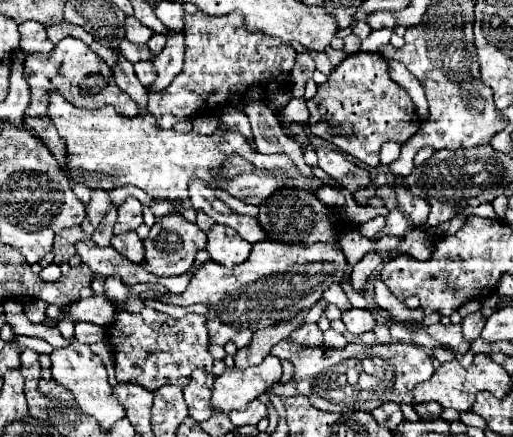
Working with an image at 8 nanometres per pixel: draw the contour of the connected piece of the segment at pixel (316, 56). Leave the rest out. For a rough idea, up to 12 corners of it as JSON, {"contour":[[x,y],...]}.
{"contour":[[310,51],[316,62],[317,70],[326,76],[331,74],[333,66],[327,57],[317,51]]}

